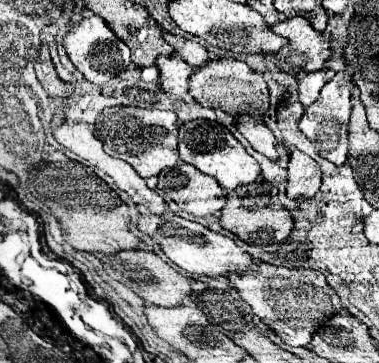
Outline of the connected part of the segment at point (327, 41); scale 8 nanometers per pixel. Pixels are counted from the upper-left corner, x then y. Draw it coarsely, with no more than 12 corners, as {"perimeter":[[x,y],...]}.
{"perimeter":[[303,17],[271,29],[289,39],[277,53],[287,73],[319,71],[337,39]]}

